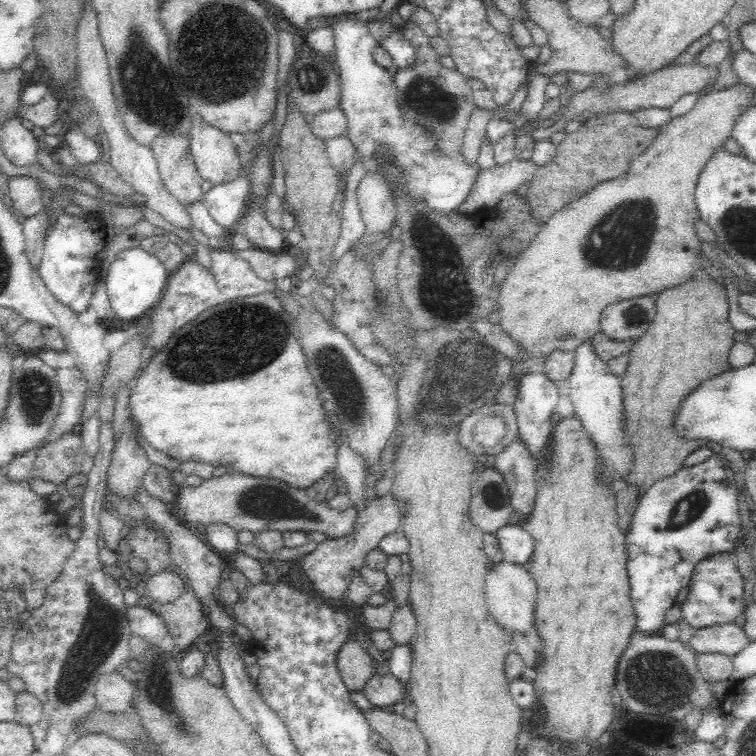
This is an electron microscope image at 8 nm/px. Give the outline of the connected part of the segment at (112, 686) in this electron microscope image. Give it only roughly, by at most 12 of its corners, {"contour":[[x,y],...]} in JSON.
{"contour":[[116,672],[96,683],[99,709],[124,714],[135,704],[135,682]]}

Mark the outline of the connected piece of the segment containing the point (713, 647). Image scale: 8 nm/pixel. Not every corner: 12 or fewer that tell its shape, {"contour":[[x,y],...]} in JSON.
{"contour":[[736,624],[696,629],[696,655],[732,657],[750,643]]}

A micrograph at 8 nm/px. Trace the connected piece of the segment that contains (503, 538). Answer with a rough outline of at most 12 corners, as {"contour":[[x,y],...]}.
{"contour":[[520,523],[495,535],[506,561],[524,565],[534,541]]}

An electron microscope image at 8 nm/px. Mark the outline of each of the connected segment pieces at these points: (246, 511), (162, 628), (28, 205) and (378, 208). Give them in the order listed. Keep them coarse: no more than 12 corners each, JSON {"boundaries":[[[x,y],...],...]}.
{"boundaries":[[[230,470],[183,484],[171,512],[201,534],[354,532],[357,511]],[[130,607],[133,635],[159,645],[169,635],[167,622],[151,609]],[[8,178],[11,209],[21,219],[42,210],[40,184]],[[366,172],[356,195],[367,231],[380,236],[397,213],[387,178]]]}

